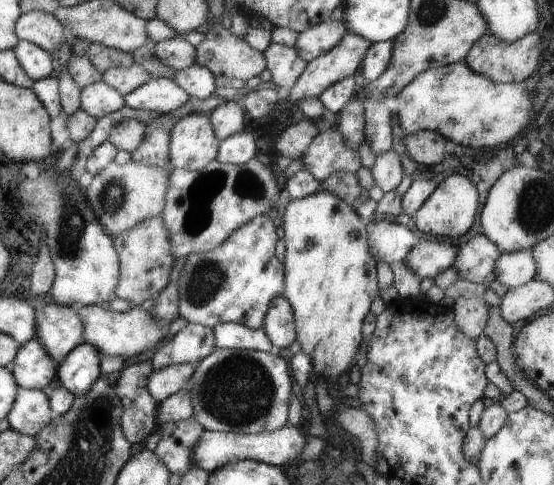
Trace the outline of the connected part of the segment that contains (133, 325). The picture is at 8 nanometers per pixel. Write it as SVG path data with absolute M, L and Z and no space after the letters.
M71 304L69 307L74 309L84 322L84 342L95 346L101 354L105 355L117 355L124 359L139 355L158 344L169 330L169 326L161 328L150 311L138 307L129 312L105 310L101 305L81 307L81 305Z

